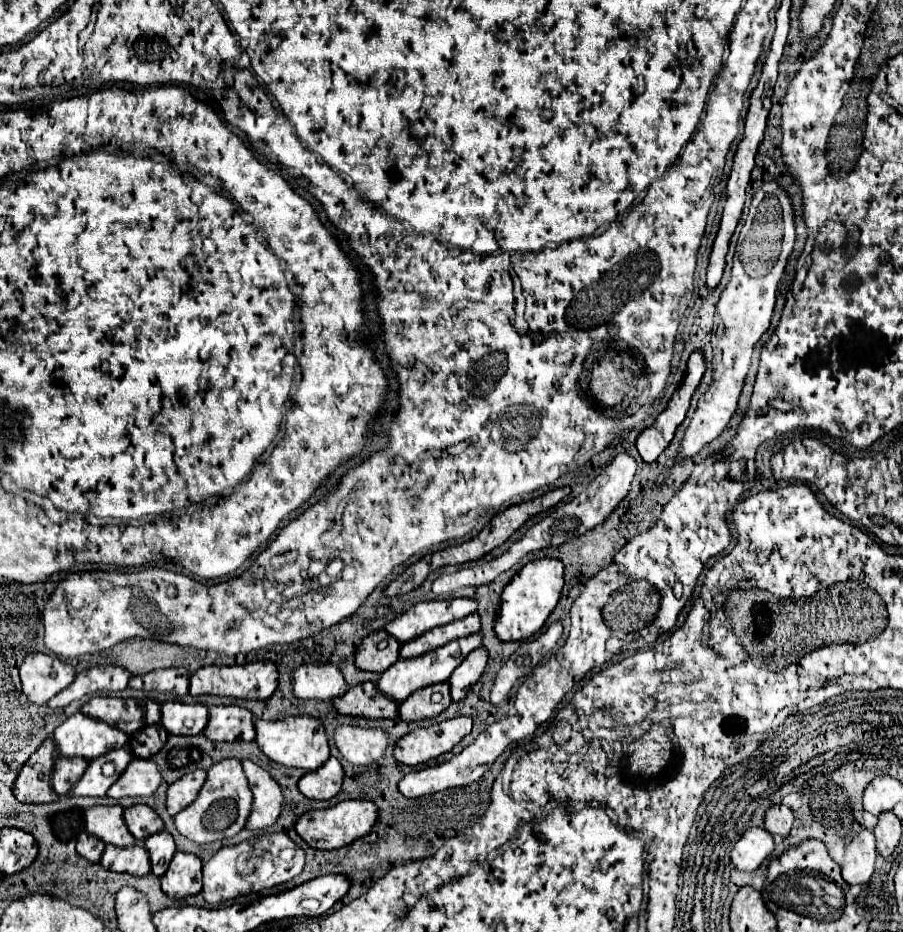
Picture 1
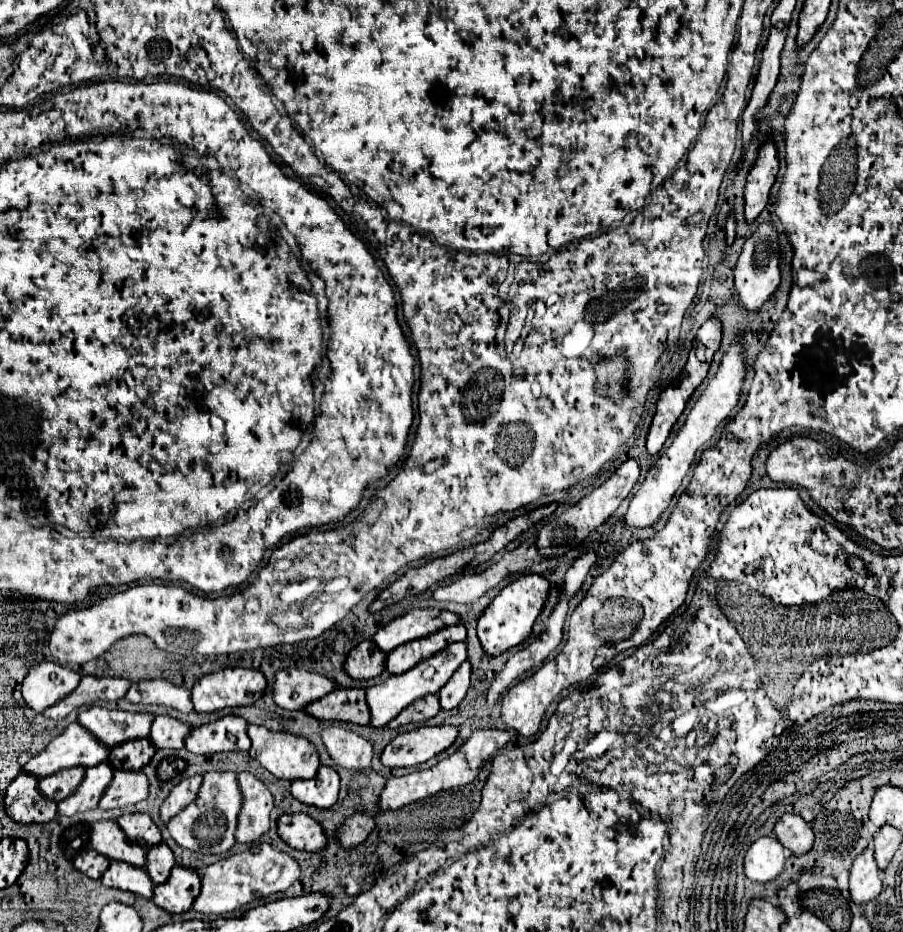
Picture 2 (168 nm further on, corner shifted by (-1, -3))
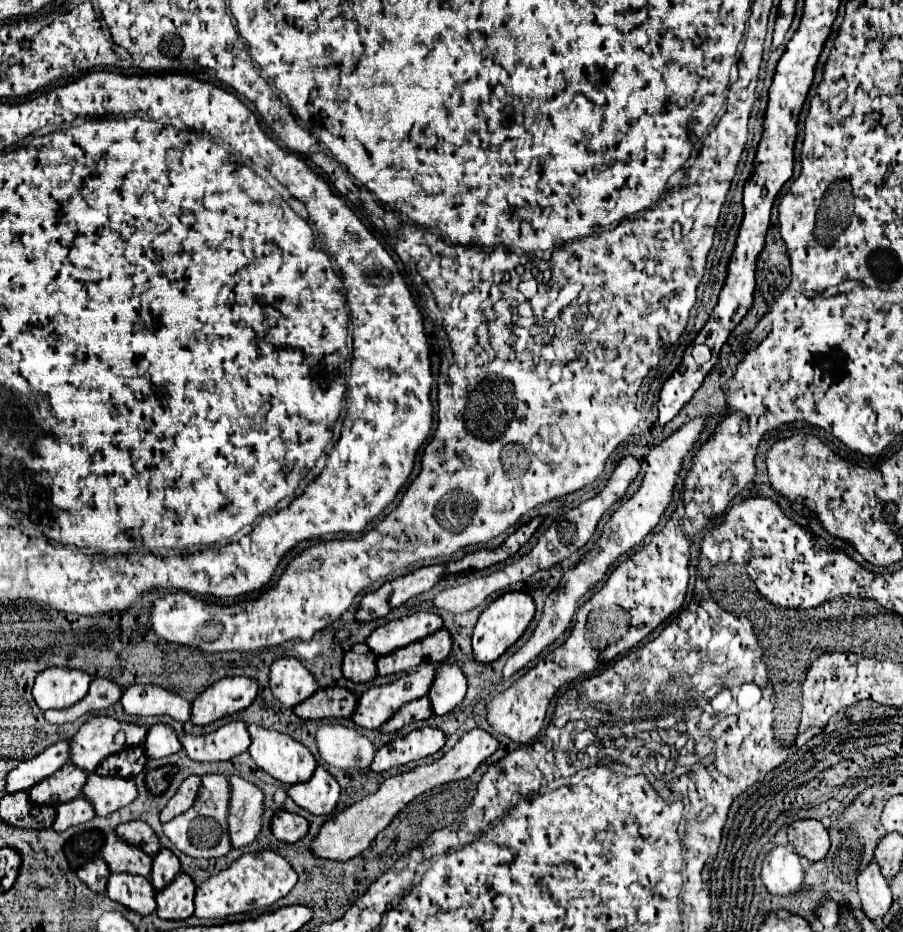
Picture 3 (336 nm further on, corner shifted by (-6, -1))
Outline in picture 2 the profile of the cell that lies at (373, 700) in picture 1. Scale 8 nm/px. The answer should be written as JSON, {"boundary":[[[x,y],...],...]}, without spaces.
{"boundary":[[[335,688],[325,698],[319,698],[307,704],[303,710],[317,720],[343,720],[343,722],[353,722],[353,724],[369,724],[369,710],[367,710],[363,688]]]}

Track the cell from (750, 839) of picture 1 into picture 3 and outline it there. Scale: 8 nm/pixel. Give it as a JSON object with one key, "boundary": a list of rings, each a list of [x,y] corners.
{"boundary":[[[774,846],[762,862],[762,882],[770,894],[788,896],[802,886],[804,870],[800,856],[790,846]]]}

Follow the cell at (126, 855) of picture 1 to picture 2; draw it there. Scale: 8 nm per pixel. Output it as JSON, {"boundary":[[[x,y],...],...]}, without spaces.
{"boundary":[[[111,862],[101,878],[103,886],[125,890],[141,898],[153,898],[153,882],[147,878],[145,870],[135,870],[135,866],[123,866],[123,862]]]}

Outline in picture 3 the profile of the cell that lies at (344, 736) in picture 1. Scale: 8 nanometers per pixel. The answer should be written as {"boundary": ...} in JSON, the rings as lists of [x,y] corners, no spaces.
{"boundary":[[[324,724],[316,732],[320,756],[336,768],[368,768],[374,760],[374,746],[354,728],[342,724]]]}

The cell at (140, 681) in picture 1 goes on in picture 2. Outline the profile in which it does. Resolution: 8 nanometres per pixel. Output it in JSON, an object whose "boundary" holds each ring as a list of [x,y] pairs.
{"boundary":[[[143,680],[131,684],[125,700],[129,700],[131,704],[161,704],[167,708],[175,708],[181,714],[189,714],[193,710],[189,692],[181,686],[169,684],[167,680]]]}

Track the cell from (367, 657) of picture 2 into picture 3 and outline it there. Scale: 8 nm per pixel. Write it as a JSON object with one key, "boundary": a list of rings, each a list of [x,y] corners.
{"boundary":[[[366,644],[352,646],[342,664],[342,672],[352,682],[370,682],[378,676],[376,672],[376,654]]]}

